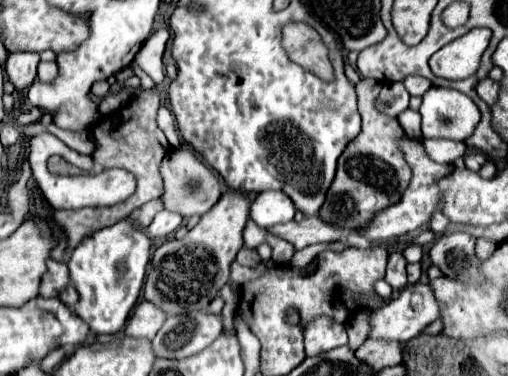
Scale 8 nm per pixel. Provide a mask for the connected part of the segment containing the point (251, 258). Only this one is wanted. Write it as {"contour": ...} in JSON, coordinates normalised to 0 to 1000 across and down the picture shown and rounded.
{"contour":[[[476,657],[476,668],[469,673],[469,689],[465,689],[472,705],[480,710],[504,710],[512,699],[512,678],[500,668],[500,662],[488,662],[488,657]]]}

